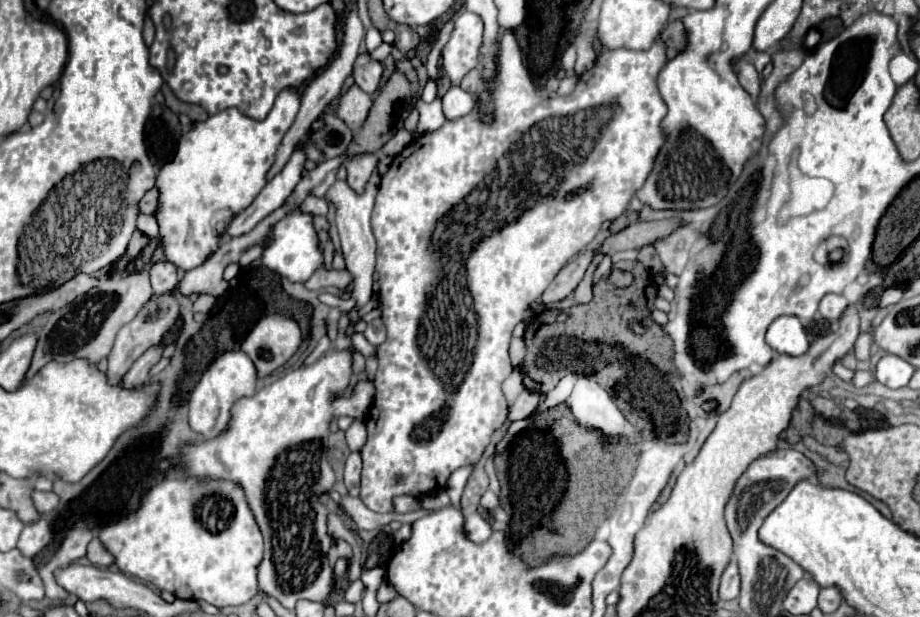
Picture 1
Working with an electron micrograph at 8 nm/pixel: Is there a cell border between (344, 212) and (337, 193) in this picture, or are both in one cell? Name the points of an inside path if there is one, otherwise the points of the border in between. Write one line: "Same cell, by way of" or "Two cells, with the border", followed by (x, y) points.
Same cell, by way of (345, 202)

